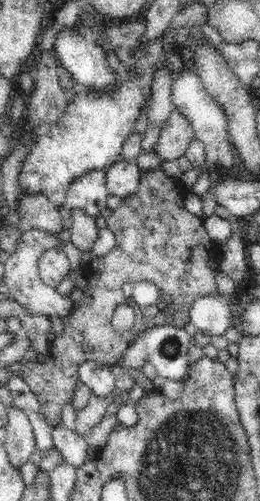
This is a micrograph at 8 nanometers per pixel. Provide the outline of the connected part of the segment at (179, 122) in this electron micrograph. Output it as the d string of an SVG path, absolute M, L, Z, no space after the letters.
M174 110L161 129L154 153L161 162L172 161L185 155L190 141L195 139L190 122L178 111Z

